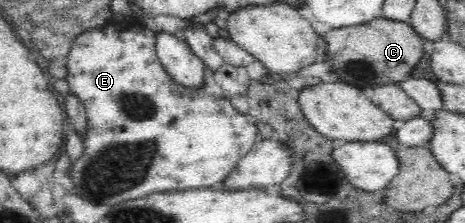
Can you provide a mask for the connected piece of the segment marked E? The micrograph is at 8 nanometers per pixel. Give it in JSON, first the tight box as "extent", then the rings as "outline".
{"extent":[62,22,259,205],"outline":[[[118,22],[108,23],[108,27],[92,28],[90,31],[80,33],[74,40],[70,53],[62,62],[68,68],[68,74],[65,79],[69,83],[69,91],[84,104],[88,116],[88,125],[84,138],[84,155],[78,159],[72,169],[69,170],[69,177],[74,183],[73,192],[82,199],[100,205],[116,205],[126,201],[138,200],[147,197],[151,193],[162,193],[162,191],[176,191],[180,189],[198,189],[219,187],[234,171],[236,164],[244,157],[252,146],[259,140],[258,130],[253,121],[238,111],[231,101],[224,97],[210,95],[205,89],[188,90],[184,86],[172,81],[166,73],[162,62],[159,61],[156,51],[156,35],[152,30],[146,33],[144,27],[132,27],[132,29],[118,29]]]}

